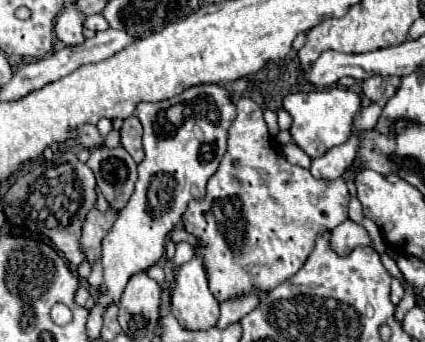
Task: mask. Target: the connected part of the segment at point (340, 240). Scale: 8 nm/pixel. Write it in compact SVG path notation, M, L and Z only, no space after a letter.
M349 218L343 220L331 232L331 240L333 240L333 250L341 252L341 256L345 256L345 252L351 252L357 246L373 246L373 240L369 238L367 230Z

